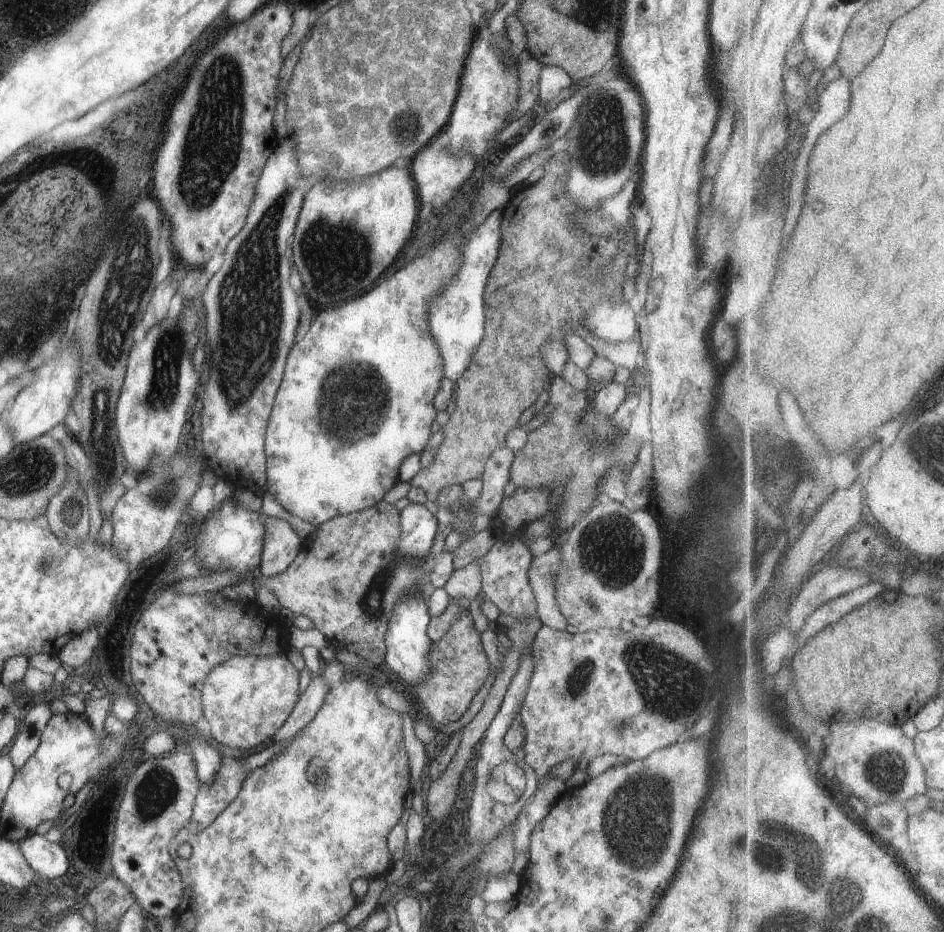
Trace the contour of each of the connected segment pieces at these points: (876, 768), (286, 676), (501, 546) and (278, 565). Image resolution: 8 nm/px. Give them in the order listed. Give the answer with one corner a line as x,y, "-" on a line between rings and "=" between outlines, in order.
863,718
834,723
831,731
833,743
826,748
826,754
835,760
835,780
847,785
856,797
864,798
870,805
883,805
898,801
907,803
928,792
927,770
920,760
915,739
900,726
=
285,654
261,657
236,655
215,666
201,690
204,718
210,724
208,737
215,745
256,748
271,740
289,718
299,696
299,672
=
514,535
508,542
498,540
487,554
476,558
481,568
481,590
484,600
495,604
502,613
518,621
532,619
537,614
537,602
528,576
528,567
533,557
531,550
520,540
520,537
=
268,517
264,525
260,572
272,576
284,572
304,546
286,519

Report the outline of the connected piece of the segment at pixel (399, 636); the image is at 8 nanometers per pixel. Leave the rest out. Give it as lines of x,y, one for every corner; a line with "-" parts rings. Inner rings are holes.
424,592
421,593
420,597
406,597
401,599
400,604
397,605
392,613
385,636
385,643
387,644
385,661
386,664
388,664
387,666
392,670
392,672
396,672
396,674
398,674
398,676
408,684
408,686
412,687
422,685
431,673
431,662
429,661
428,655
433,642
426,633
428,622
430,622
430,616
427,611
426,598
424,598
422,594
424,594

